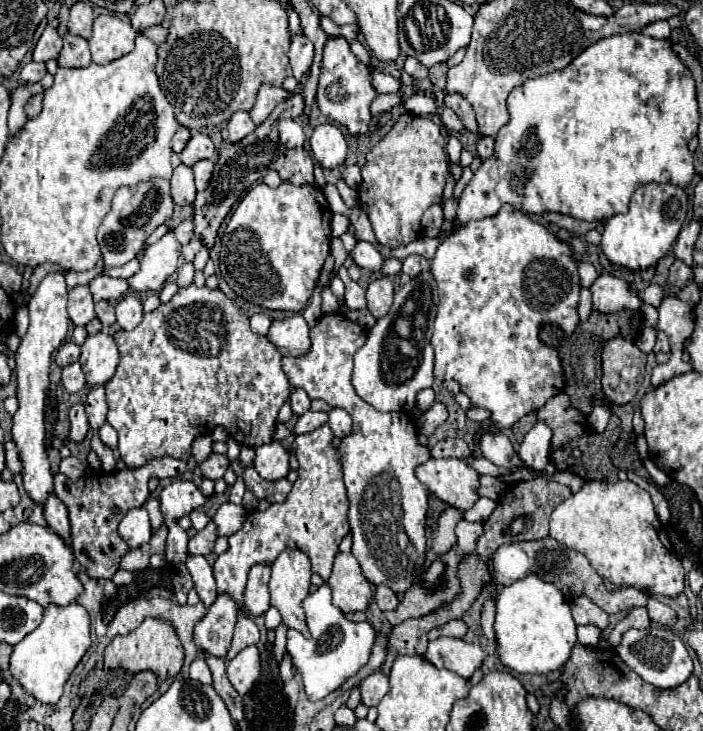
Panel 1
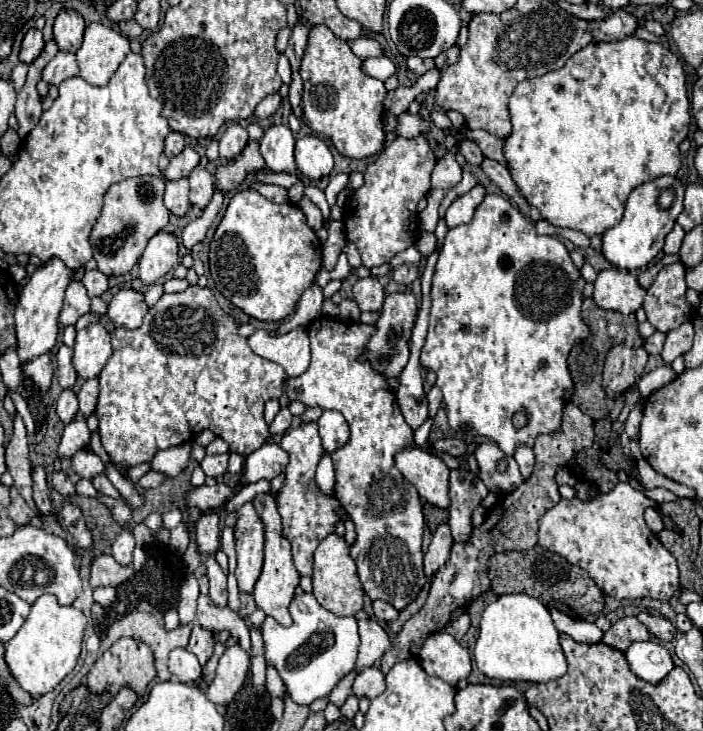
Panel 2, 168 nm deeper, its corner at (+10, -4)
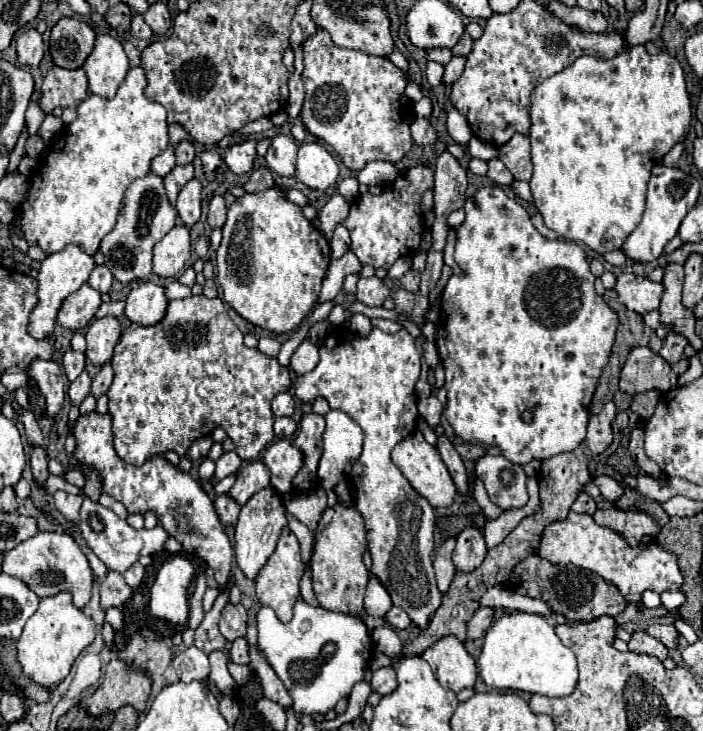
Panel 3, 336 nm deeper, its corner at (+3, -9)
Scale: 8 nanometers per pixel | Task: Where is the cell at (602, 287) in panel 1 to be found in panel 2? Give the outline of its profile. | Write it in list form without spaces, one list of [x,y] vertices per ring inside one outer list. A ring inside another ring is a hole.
[[[607,268],[601,270],[595,280],[593,300],[605,310],[619,310],[621,314],[631,314],[641,308],[643,298],[645,290],[629,272]]]

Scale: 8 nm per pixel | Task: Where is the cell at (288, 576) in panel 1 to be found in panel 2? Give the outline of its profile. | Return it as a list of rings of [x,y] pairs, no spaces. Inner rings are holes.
[[[259,494],[253,500],[253,504],[265,522],[265,562],[263,562],[263,572],[253,588],[253,598],[255,598],[255,604],[267,616],[273,616],[281,626],[289,626],[293,620],[291,620],[287,608],[289,608],[289,602],[293,600],[293,592],[299,584],[299,574],[297,574],[297,570],[293,566],[293,558],[291,558],[291,544],[281,534],[281,516],[277,512],[275,498],[271,494]]]

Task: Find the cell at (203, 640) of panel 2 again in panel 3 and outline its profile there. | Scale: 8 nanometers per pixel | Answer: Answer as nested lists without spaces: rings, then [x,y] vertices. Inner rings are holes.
[[[224,589],[224,593],[218,595],[214,607],[206,613],[204,621],[198,625],[196,629],[196,639],[194,645],[198,649],[202,649],[204,653],[212,653],[216,649],[224,649],[226,639],[222,637],[222,633],[218,631],[218,619],[220,619],[220,611],[222,607],[228,603],[228,589]]]

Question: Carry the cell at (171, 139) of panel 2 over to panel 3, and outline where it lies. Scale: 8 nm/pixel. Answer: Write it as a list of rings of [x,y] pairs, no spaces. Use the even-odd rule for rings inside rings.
[[[180,141],[174,147],[174,153],[176,153],[176,165],[192,163],[192,159],[194,159],[194,145],[192,145],[192,141]]]

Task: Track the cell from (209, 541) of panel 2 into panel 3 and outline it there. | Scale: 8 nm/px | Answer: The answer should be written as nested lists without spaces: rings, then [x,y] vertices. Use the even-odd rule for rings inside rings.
[[[220,495],[220,497],[214,501],[214,509],[216,509],[216,515],[218,515],[218,519],[220,519],[220,523],[222,523],[224,527],[234,525],[234,523],[238,521],[240,505],[236,505],[236,501],[232,501],[232,497]]]

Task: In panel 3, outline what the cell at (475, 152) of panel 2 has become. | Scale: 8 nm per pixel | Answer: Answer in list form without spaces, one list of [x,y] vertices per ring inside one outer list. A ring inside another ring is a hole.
[[[490,159],[490,161],[486,161],[486,163],[488,163],[488,173],[486,173],[486,177],[488,177],[490,181],[494,181],[494,183],[498,183],[498,185],[510,185],[510,183],[514,181],[512,173],[504,167],[504,163],[502,163],[500,159]]]

